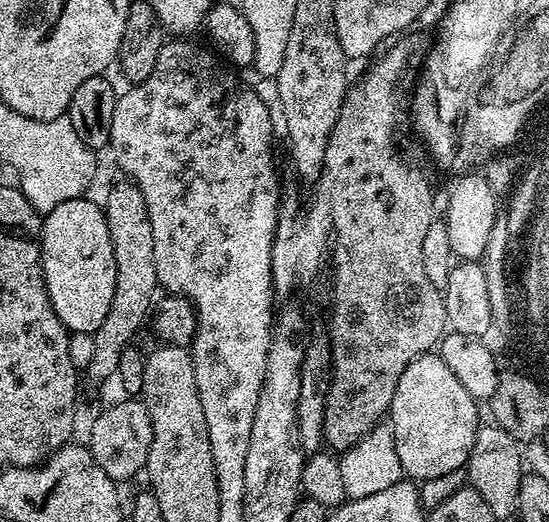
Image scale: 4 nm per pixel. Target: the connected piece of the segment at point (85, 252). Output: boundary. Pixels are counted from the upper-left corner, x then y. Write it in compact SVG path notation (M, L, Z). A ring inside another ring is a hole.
M78 198L59 202L59 206L44 213L41 222L41 265L51 306L63 326L69 329L70 333L97 332L99 326L103 326L103 318L107 318L107 310L111 310L117 277L111 234L107 230L105 214L100 203L92 204L89 198Z

